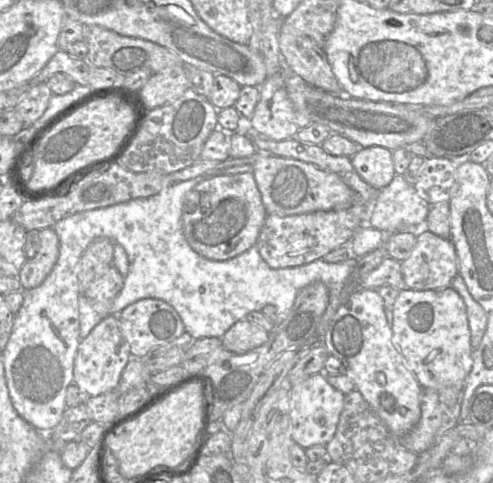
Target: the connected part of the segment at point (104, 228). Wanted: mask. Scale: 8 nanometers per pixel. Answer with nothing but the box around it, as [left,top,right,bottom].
[2,165,358,430]

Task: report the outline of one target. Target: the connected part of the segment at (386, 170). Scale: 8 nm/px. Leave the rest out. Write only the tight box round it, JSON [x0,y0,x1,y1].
[350,146,396,190]

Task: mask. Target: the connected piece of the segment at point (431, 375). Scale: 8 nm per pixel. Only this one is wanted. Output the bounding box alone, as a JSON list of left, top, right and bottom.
[391,286,473,388]

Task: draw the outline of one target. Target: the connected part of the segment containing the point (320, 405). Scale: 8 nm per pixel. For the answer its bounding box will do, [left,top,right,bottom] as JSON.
[289,372,345,449]

